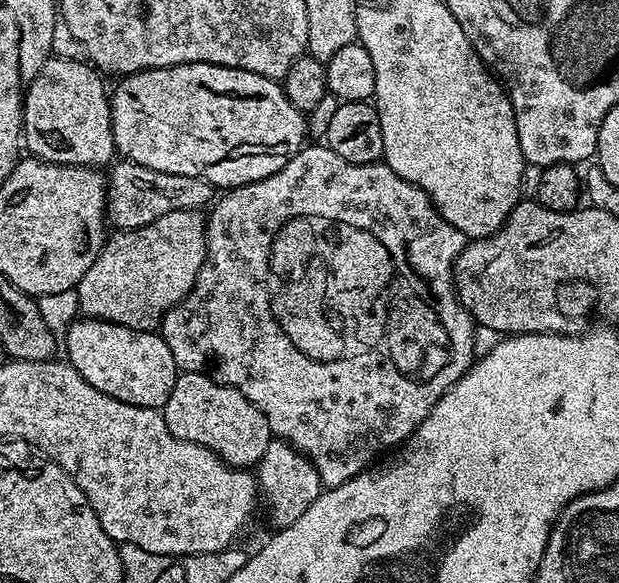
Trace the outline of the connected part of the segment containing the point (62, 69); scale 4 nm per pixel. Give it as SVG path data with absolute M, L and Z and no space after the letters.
M53 56L46 60L38 76L27 83L22 94L22 142L27 153L41 162L57 162L60 166L104 168L117 157L112 131L112 108L109 87L104 87L101 71L87 61Z

